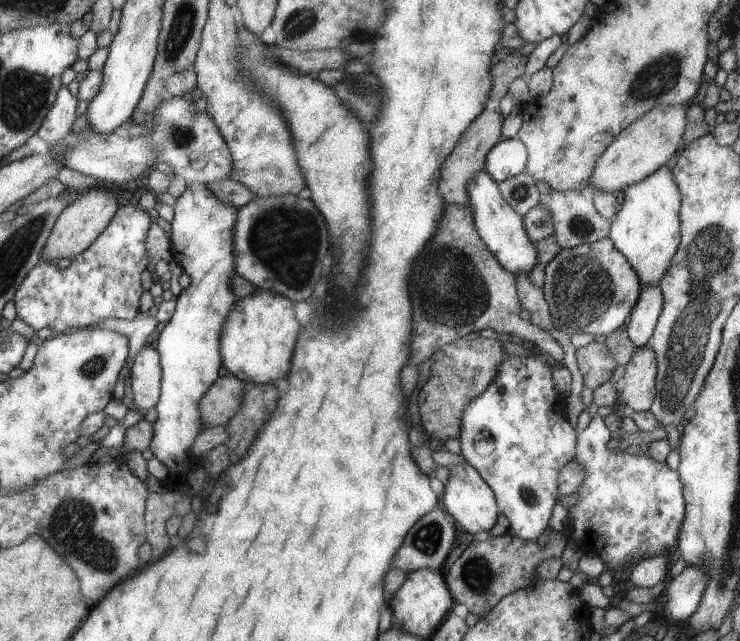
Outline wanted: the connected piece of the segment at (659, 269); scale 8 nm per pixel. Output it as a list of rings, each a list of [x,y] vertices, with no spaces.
[[[660,167],[644,180],[622,190],[618,212],[611,220],[609,237],[641,276],[645,285],[658,285],[671,267],[680,242],[679,210],[682,197],[673,168]]]

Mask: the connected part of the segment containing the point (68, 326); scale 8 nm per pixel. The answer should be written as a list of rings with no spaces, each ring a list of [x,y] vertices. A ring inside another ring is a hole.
[[[133,205],[121,206],[106,230],[86,251],[63,264],[41,260],[23,280],[22,286],[14,296],[17,316],[28,323],[35,332],[41,328],[51,328],[53,334],[62,335],[78,329],[94,327],[106,319],[128,319],[131,321],[138,314],[138,300],[142,296],[142,272],[148,266],[147,236],[151,230],[150,216]]]

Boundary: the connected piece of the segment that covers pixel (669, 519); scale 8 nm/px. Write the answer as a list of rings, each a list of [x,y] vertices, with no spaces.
[[[598,414],[591,418],[590,424],[579,432],[579,456],[576,460],[585,466],[587,476],[577,490],[578,503],[568,509],[565,522],[568,538],[582,549],[583,554],[597,554],[610,567],[620,568],[631,565],[636,558],[666,553],[676,544],[680,524],[684,520],[683,484],[678,480],[678,471],[672,472],[666,462],[661,463],[640,453],[637,456],[625,454],[622,448],[609,450],[606,447],[611,438],[611,429]]]

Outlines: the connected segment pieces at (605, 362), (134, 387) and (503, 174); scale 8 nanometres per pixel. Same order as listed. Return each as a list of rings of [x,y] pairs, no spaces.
[[[592,341],[576,349],[575,354],[578,368],[583,374],[584,385],[594,391],[610,381],[612,373],[618,366],[605,342]]]
[[[142,347],[130,368],[130,390],[136,410],[143,413],[156,406],[160,396],[160,362],[158,351]]]
[[[518,138],[496,143],[487,154],[484,170],[497,182],[520,174],[527,166],[530,153]]]

